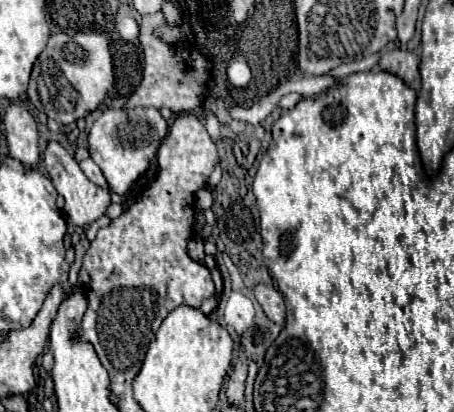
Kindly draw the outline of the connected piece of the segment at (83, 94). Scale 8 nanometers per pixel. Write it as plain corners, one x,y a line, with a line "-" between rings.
75,33
75,35
53,35
47,47
35,61
27,97
29,101
57,123
69,125
93,109
105,99
113,85
113,61
105,35
101,33

